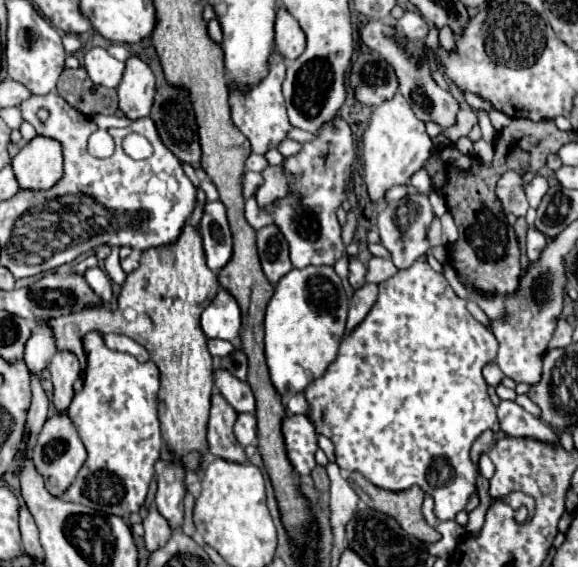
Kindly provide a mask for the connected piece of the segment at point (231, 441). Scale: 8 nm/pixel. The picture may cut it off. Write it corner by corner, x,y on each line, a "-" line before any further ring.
218,393
212,395
212,409
208,421
208,447
210,453
222,457
226,461
246,463
244,447
234,437
234,423
236,423
236,409

